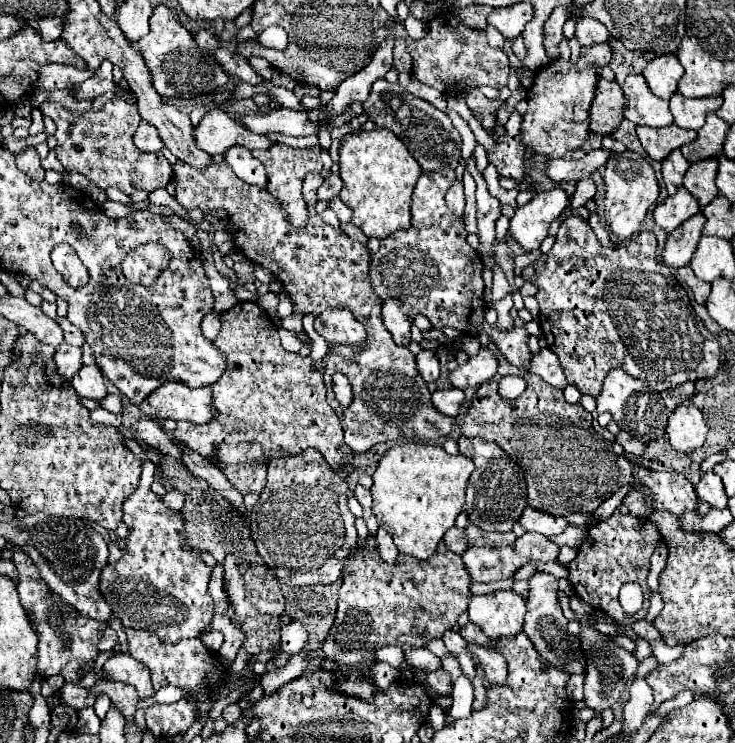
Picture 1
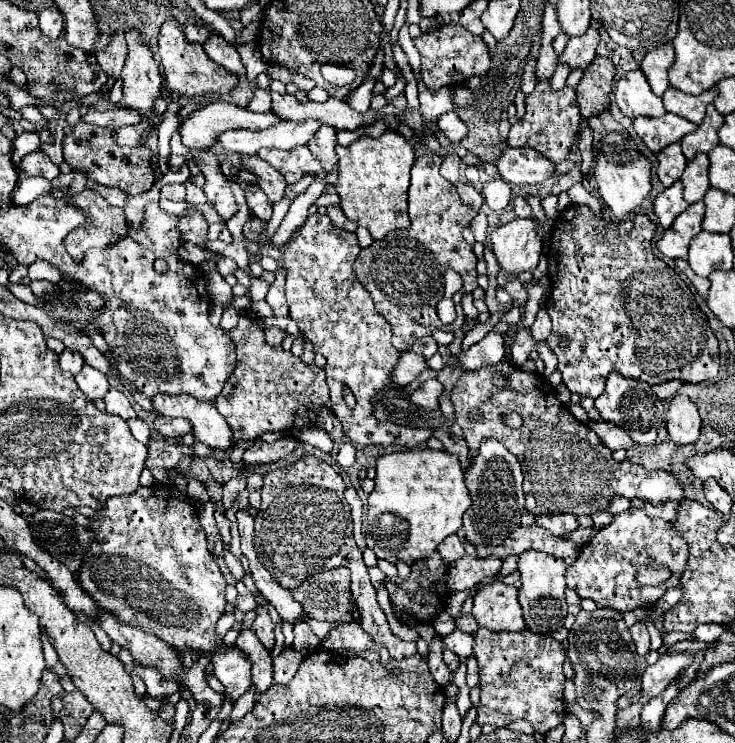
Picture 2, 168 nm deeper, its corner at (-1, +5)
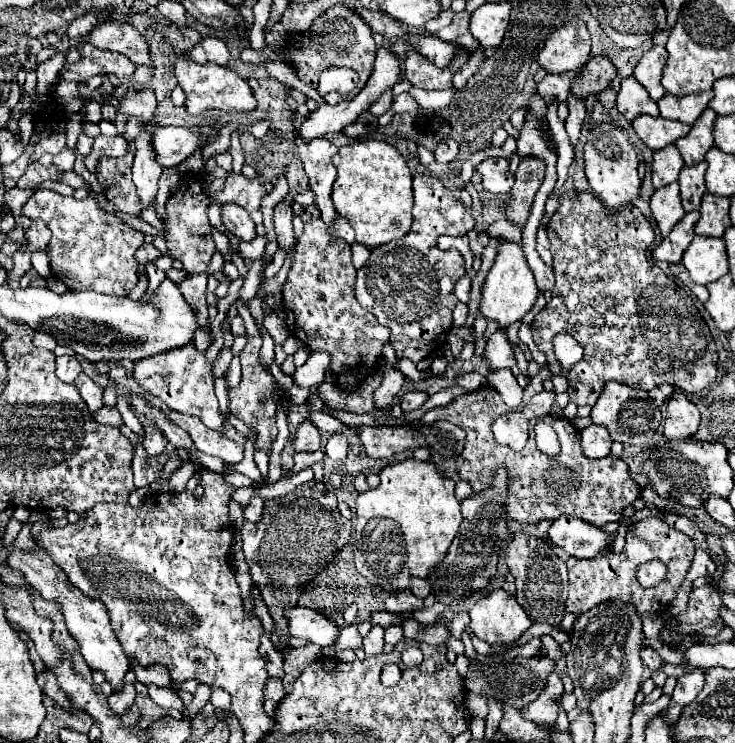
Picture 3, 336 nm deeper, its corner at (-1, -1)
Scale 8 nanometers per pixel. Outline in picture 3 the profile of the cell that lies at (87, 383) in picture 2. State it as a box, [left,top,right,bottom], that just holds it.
[75,373,105,413]

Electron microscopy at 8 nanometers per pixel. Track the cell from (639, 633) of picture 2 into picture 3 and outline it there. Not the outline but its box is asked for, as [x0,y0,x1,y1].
[641,649,663,671]

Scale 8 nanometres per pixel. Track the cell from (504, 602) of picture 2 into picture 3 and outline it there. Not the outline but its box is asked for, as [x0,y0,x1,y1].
[469,589,533,647]

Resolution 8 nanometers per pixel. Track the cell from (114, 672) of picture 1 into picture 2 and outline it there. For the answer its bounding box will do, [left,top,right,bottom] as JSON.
[133,661,179,697]

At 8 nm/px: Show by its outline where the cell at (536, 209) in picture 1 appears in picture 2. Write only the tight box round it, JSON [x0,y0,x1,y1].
[491,219,543,275]

